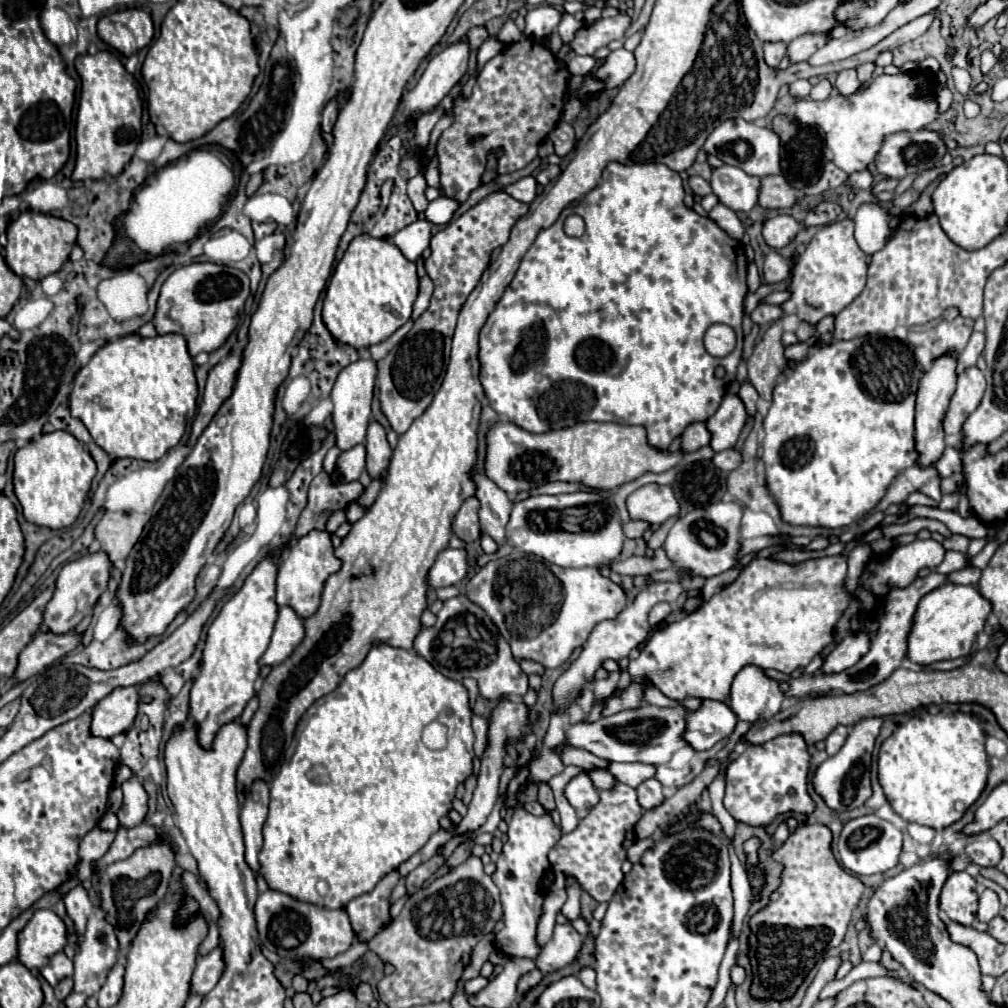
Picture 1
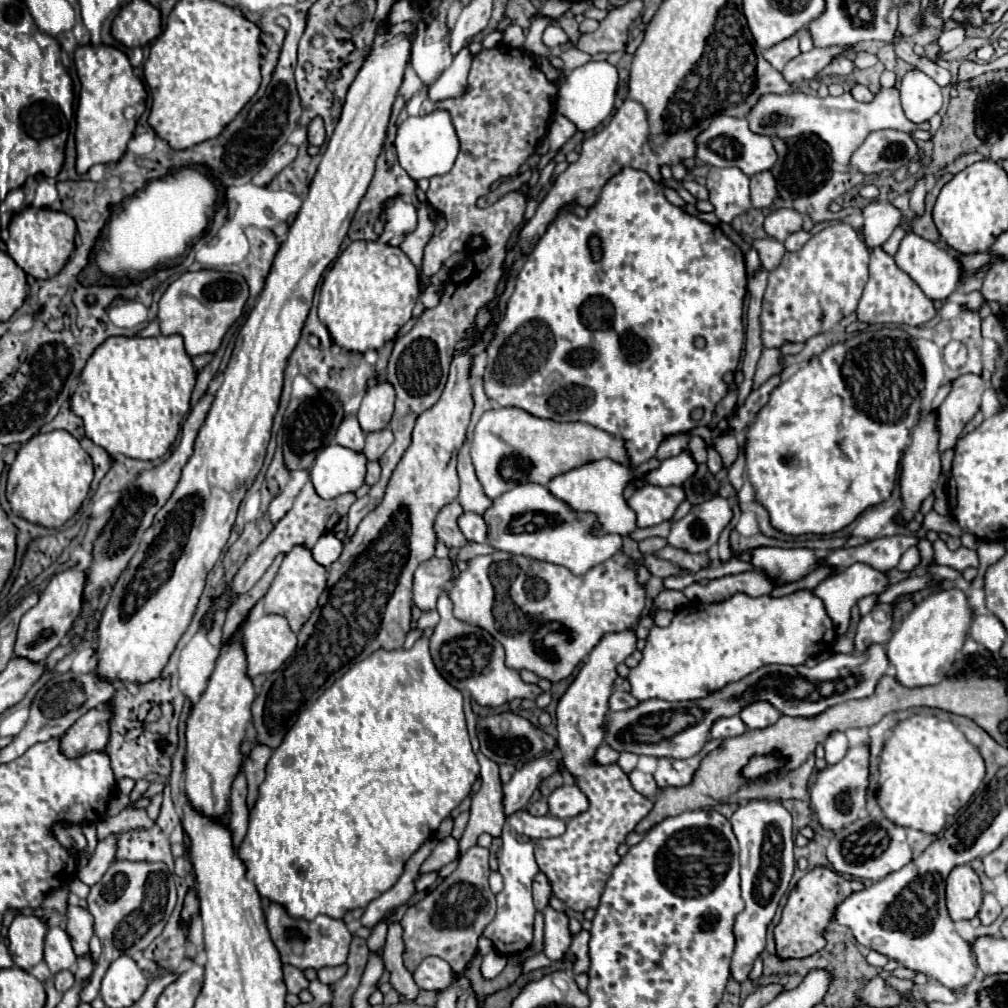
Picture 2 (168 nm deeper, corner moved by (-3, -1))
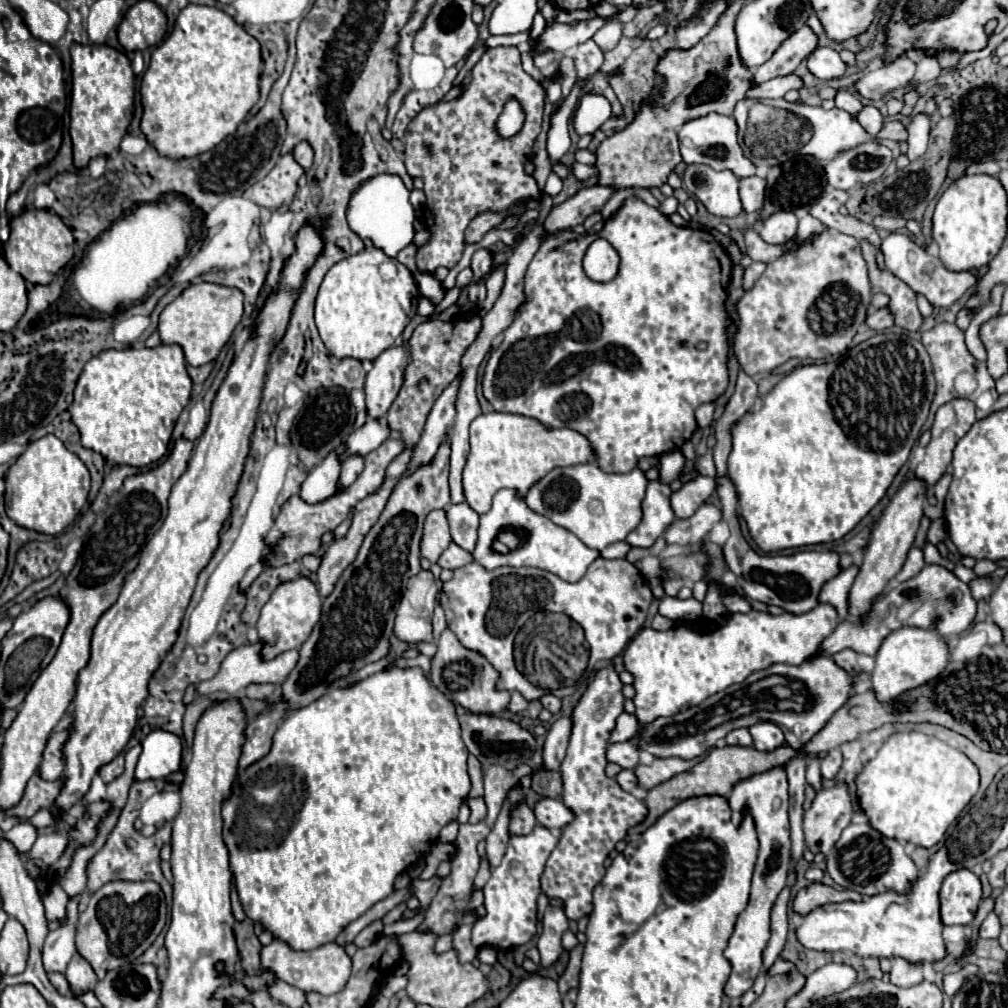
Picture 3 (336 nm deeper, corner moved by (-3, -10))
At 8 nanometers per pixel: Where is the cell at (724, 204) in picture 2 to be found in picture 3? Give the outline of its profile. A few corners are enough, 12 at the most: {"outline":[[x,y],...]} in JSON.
{"outline":[[688,164],[682,184],[714,216],[738,216],[730,170]]}

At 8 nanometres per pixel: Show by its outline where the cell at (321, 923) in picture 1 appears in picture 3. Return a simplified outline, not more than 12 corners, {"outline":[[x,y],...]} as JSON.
{"outline":[[334,942],[262,948],[262,970],[306,994],[344,990],[352,962]]}

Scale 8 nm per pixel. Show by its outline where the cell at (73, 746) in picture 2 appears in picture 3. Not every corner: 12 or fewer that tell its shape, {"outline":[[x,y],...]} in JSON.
{"outline":[[68,732],[50,734],[38,774],[58,780],[64,770],[62,742]]}

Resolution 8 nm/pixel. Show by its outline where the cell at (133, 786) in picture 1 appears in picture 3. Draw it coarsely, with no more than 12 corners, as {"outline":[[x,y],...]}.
{"outline":[[80,896],[68,902],[64,922],[50,930],[42,950],[46,972],[64,972],[76,954]]}

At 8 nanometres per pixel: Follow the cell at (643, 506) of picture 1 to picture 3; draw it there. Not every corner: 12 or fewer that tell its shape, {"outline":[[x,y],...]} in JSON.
{"outline":[[648,482],[640,524],[630,546],[650,548],[674,522],[670,484]]}

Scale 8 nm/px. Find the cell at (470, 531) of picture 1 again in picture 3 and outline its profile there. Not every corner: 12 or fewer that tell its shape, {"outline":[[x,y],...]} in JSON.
{"outline":[[432,510],[424,522],[422,558],[434,564],[450,538],[444,510]]}

